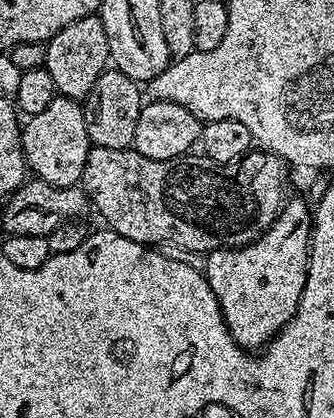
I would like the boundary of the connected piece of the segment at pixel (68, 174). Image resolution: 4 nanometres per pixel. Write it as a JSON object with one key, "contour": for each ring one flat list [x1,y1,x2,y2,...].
{"contour":[[65,95,53,99,43,113,28,116,21,128,21,148,25,154,26,168,36,178,56,187,76,187,80,184,90,146,84,106]]}

